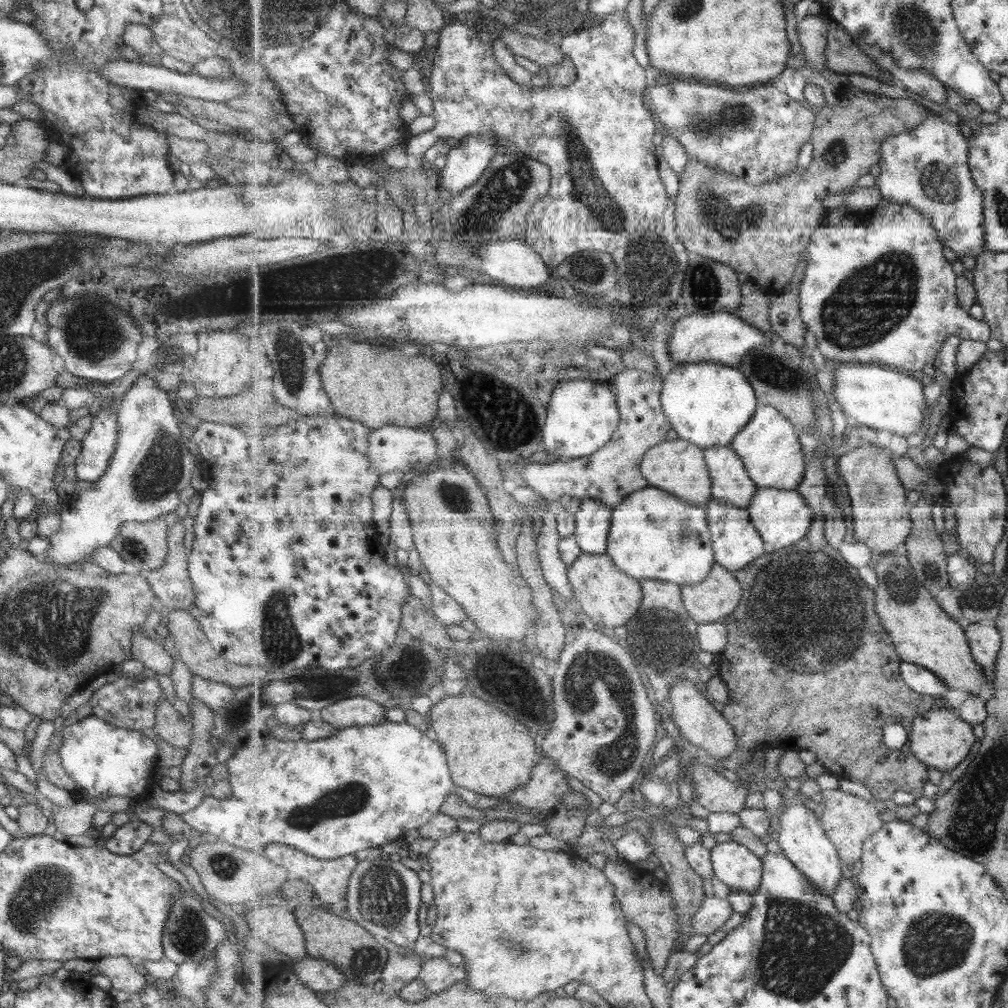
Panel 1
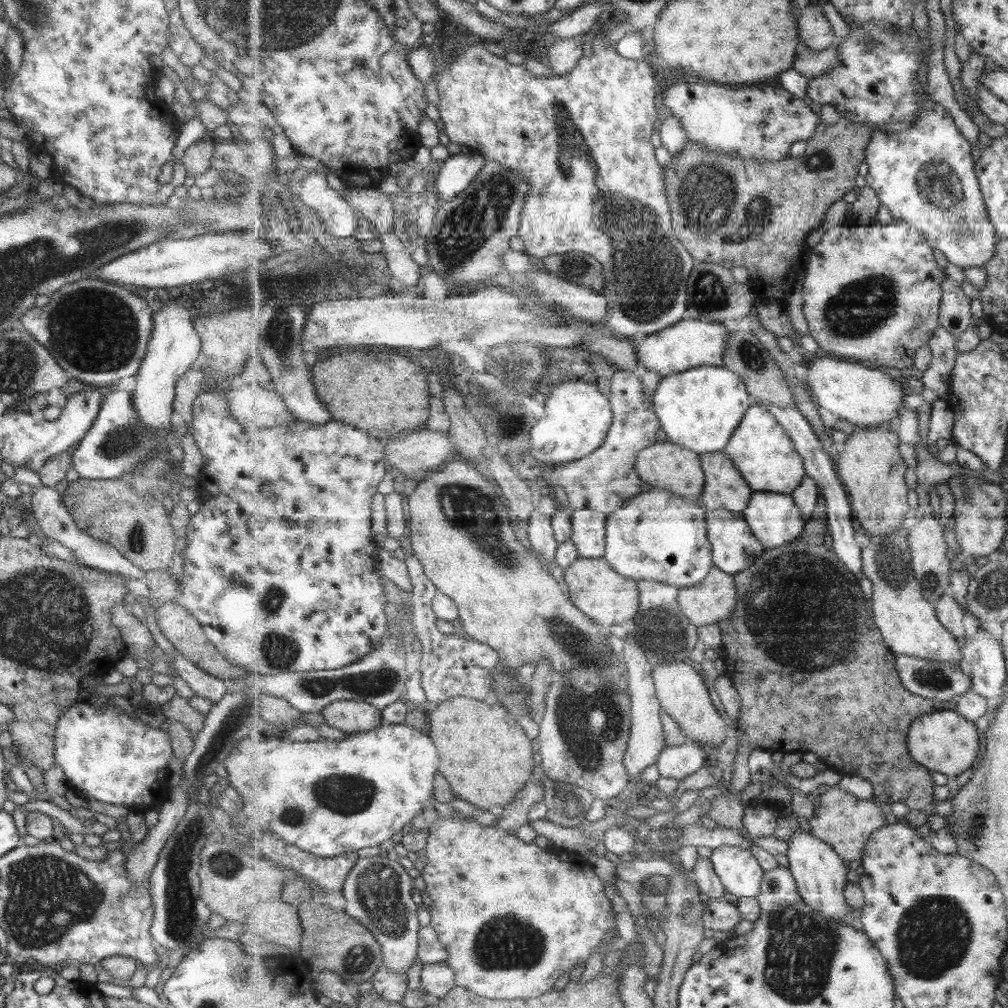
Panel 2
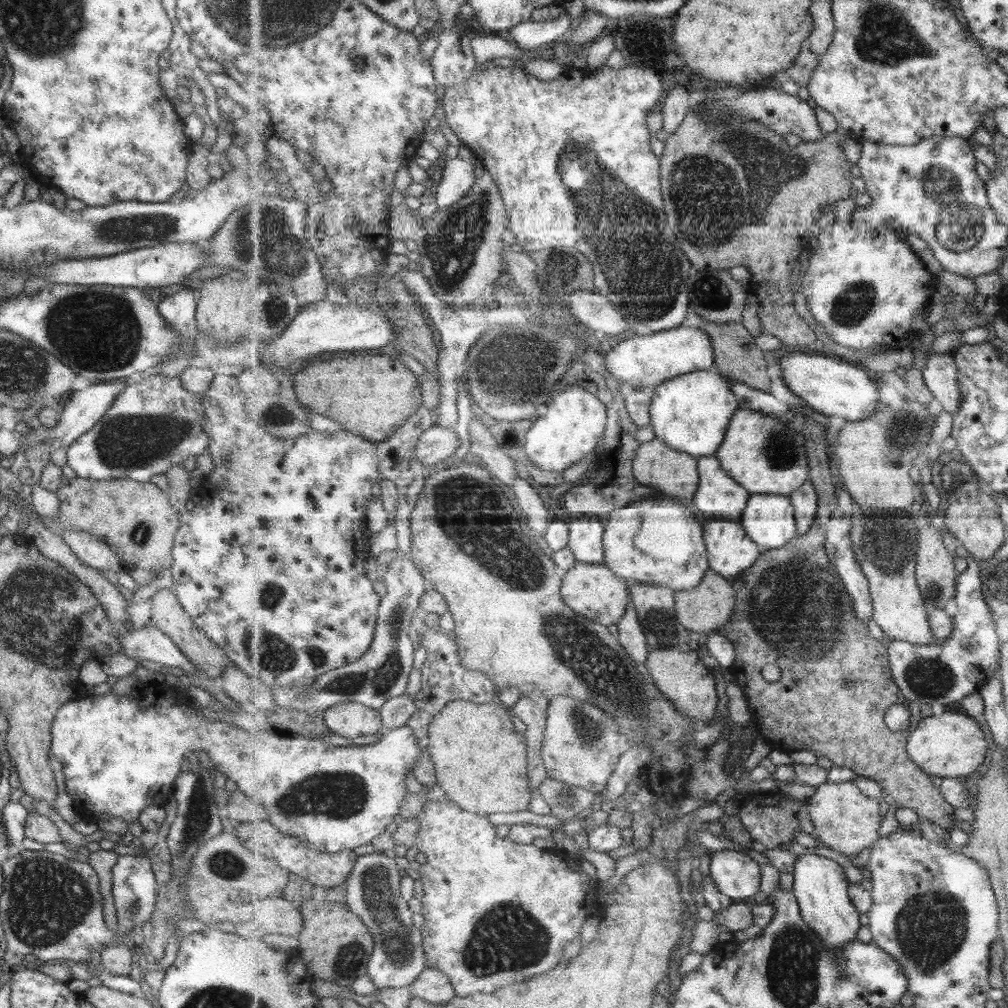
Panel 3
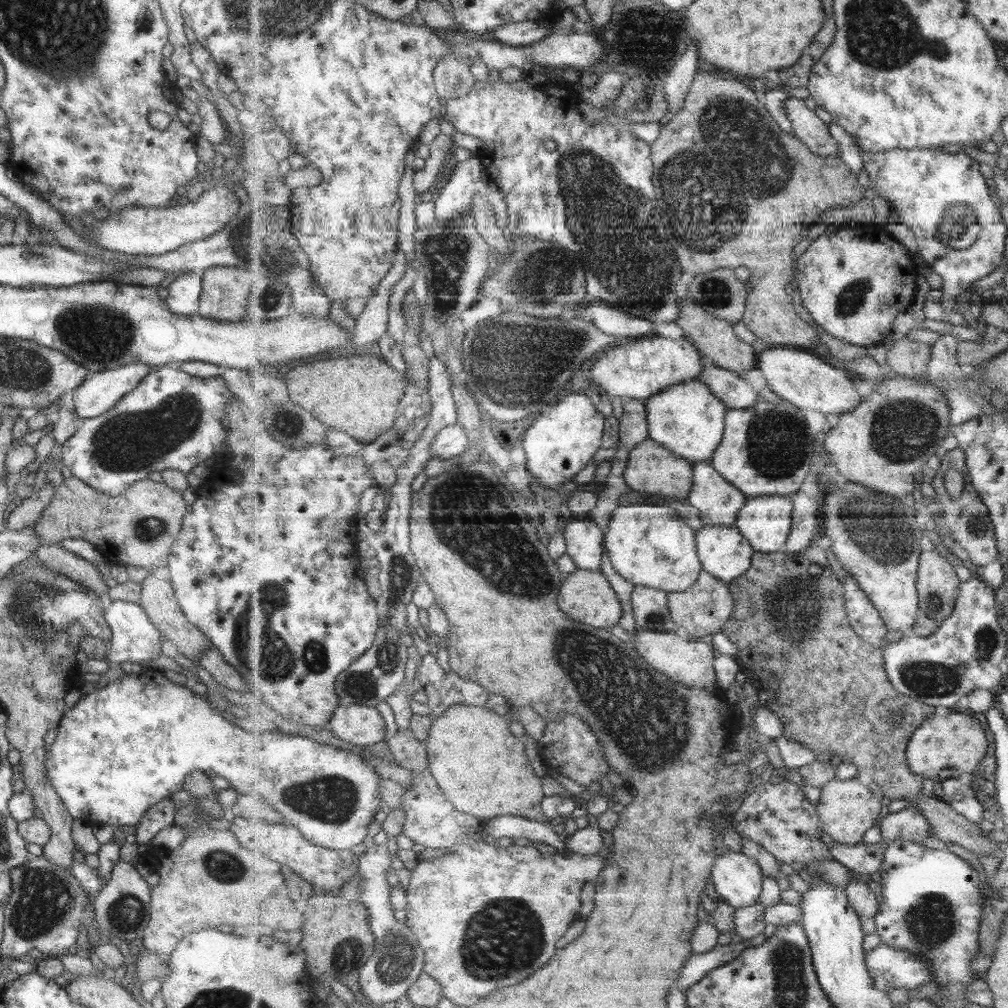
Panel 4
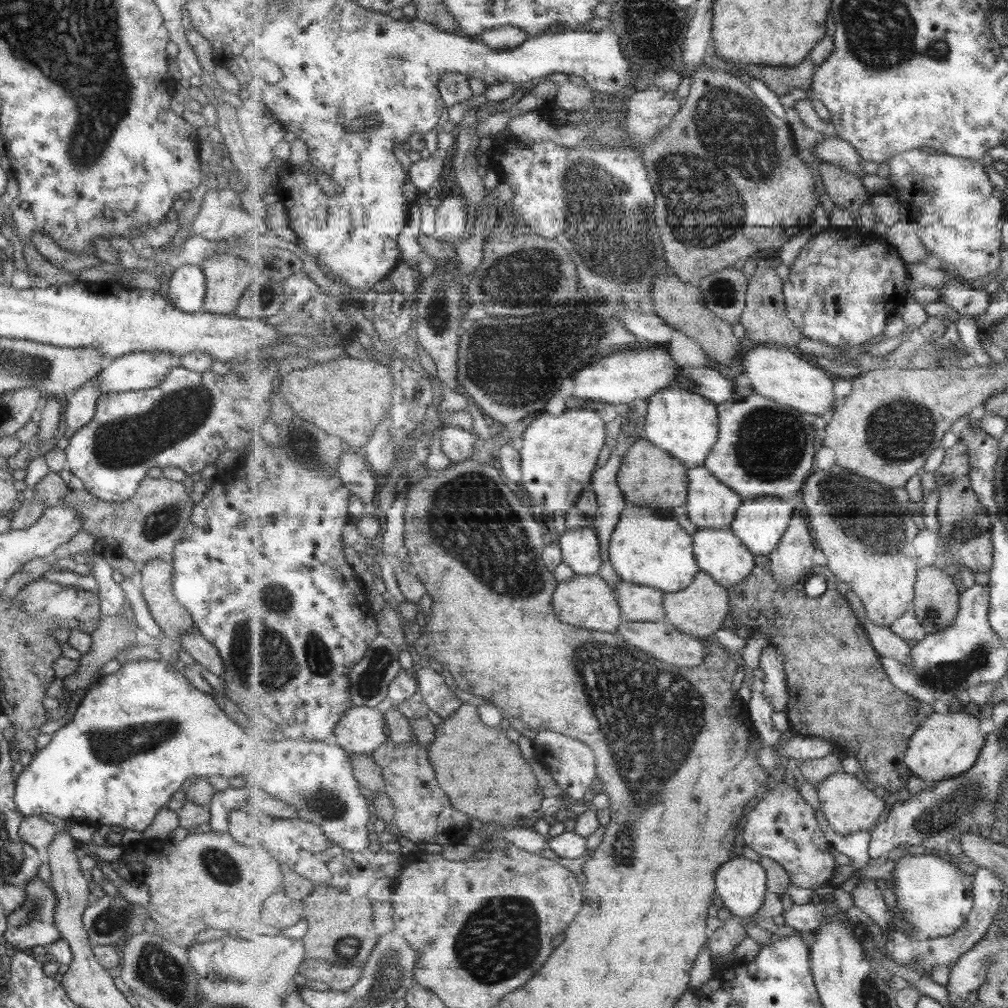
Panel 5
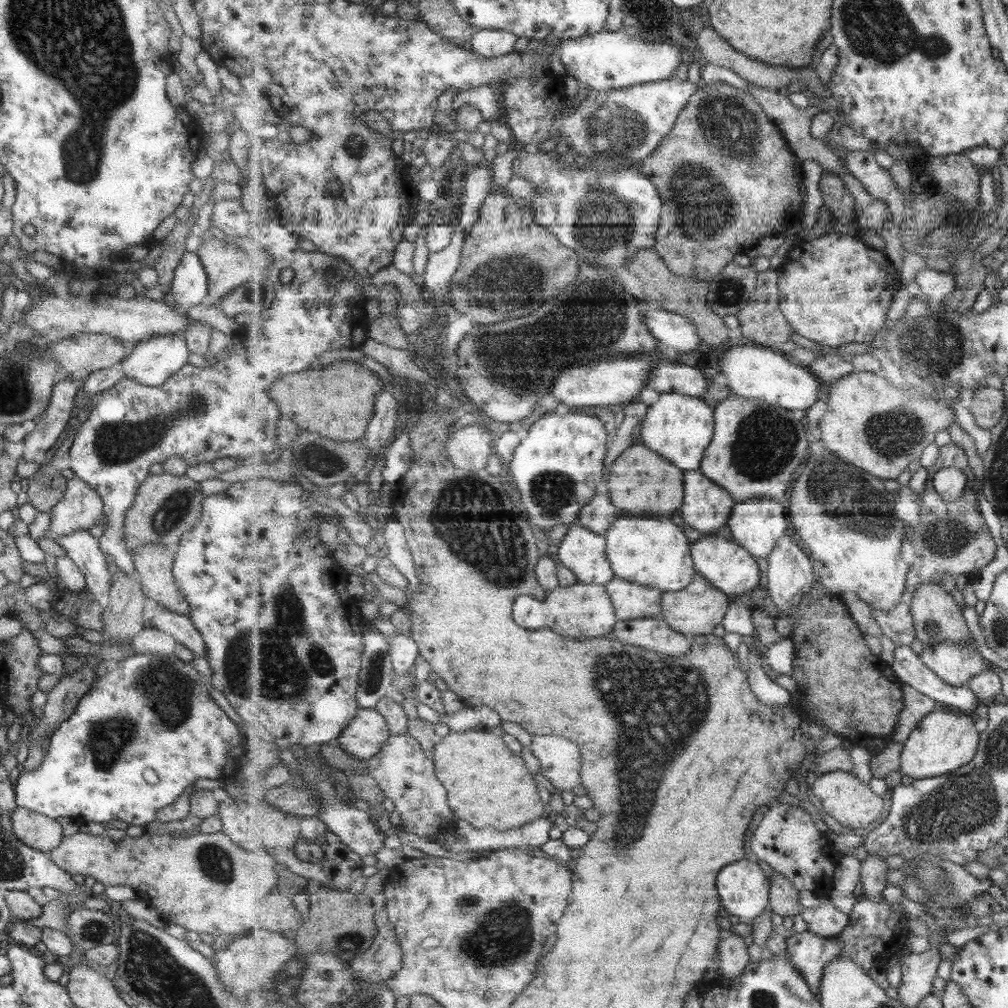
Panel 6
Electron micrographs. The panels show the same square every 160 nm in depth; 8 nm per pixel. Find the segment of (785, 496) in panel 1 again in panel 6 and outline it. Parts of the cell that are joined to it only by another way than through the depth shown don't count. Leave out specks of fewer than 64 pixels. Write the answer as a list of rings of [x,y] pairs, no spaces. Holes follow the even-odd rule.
[[[761,500],[761,502],[739,502],[733,507],[731,518],[728,520],[728,527],[732,539],[742,544],[755,558],[766,559],[777,547],[777,543],[785,536],[789,528],[789,516],[787,507],[783,508],[780,501]]]

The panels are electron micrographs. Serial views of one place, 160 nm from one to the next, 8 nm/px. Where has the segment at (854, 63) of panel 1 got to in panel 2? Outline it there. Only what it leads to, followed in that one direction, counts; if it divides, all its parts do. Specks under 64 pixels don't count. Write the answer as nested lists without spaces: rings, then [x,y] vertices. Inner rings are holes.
[[[803,42],[799,43],[793,69],[807,79],[819,77],[825,72],[833,70],[835,66],[839,66],[837,43],[820,51],[809,48]]]

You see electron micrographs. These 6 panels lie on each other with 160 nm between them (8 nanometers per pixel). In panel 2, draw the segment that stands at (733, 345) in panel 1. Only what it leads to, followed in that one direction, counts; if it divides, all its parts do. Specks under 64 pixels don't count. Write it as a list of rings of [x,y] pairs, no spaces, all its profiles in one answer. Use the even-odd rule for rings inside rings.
[[[683,319],[672,327],[664,328],[643,339],[636,347],[636,355],[640,364],[644,364],[649,370],[660,372],[663,377],[703,365],[723,367],[730,332],[731,329],[727,330],[721,323]]]

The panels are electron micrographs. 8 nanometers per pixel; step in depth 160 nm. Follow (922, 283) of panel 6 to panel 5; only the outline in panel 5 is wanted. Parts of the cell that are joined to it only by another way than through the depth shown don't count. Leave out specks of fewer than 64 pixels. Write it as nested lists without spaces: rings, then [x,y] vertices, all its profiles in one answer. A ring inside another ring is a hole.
[[[949,279],[940,289],[939,299],[957,312],[969,317],[985,314],[990,305],[990,295],[984,290],[973,289],[962,280]]]

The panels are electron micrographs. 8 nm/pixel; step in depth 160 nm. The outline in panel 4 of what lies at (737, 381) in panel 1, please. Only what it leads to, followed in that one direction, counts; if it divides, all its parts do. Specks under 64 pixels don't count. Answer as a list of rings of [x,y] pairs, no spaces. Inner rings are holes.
[[[702,380],[673,385],[647,400],[650,439],[693,464],[711,461],[725,436],[728,406]]]

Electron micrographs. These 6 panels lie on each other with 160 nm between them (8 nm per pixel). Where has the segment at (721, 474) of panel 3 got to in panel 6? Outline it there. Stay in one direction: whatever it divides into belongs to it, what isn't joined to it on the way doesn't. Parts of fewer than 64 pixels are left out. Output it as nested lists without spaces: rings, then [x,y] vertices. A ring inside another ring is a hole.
[[[700,470],[684,471],[685,497],[681,507],[684,522],[701,534],[713,534],[731,518],[737,502],[727,489]]]

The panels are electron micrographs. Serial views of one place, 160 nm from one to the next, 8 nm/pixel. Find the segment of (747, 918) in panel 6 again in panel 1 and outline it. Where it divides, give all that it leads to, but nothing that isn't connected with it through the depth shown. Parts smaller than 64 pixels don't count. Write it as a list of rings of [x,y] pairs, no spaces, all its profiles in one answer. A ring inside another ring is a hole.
[[[729,841],[712,848],[714,874],[728,888],[757,893],[764,875],[764,860],[744,844]]]

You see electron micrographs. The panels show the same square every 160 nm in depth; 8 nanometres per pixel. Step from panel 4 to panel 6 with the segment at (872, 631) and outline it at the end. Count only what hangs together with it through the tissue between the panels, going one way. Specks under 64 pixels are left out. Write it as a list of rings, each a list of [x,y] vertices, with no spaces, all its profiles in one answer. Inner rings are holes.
[[[897,644],[894,650],[894,662],[892,663],[893,672],[896,672],[898,679],[901,683],[910,684],[914,686],[918,692],[929,696],[933,701],[937,701],[942,706],[955,706],[960,711],[963,710],[977,710],[979,708],[979,702],[985,703],[983,700],[977,698],[977,694],[971,690],[969,684],[963,686],[948,685],[938,674],[935,674],[921,658],[921,655],[917,655],[911,646],[905,644]]]

